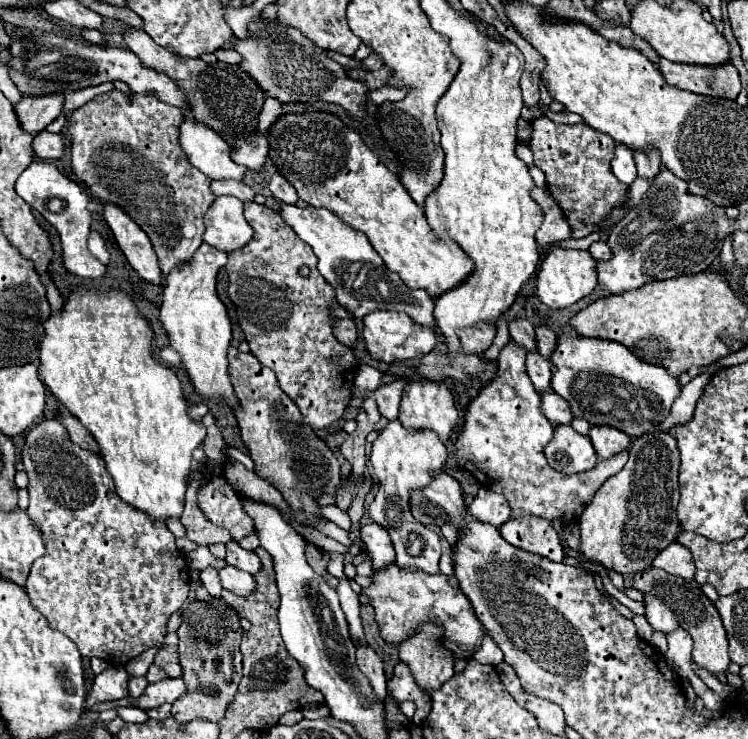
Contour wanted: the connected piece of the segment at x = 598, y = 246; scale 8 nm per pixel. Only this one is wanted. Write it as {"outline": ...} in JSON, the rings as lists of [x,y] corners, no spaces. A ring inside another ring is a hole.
{"outline":[[[594,242],[588,252],[590,252],[592,258],[596,258],[596,260],[610,260],[610,258],[612,258],[612,250],[608,248],[606,242]]]}

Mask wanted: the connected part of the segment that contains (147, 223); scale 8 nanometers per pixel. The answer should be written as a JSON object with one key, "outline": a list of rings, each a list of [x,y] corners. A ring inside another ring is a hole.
{"outline":[[[112,90],[108,94],[94,96],[90,102],[76,108],[70,114],[68,124],[74,174],[92,190],[98,200],[114,202],[126,210],[126,214],[146,232],[158,254],[164,276],[198,250],[204,234],[204,214],[216,198],[210,190],[212,180],[198,168],[190,166],[184,150],[178,146],[178,126],[182,120],[184,116],[180,108],[164,104],[150,94],[126,96],[120,90]]]}

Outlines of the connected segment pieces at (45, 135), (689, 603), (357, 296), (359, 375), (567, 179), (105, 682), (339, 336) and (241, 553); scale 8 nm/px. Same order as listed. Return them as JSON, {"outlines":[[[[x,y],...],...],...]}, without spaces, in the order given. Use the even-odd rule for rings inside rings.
{"outlines":[[[[40,132],[34,136],[32,142],[34,154],[42,160],[58,160],[64,154],[64,138],[60,134],[50,134],[50,132]]],[[[648,568],[640,574],[636,574],[634,588],[640,592],[652,592],[670,606],[670,610],[676,614],[680,626],[684,630],[688,630],[692,640],[694,640],[692,658],[698,666],[706,668],[710,674],[724,674],[726,672],[726,668],[730,664],[726,630],[722,626],[722,620],[720,620],[716,606],[704,596],[704,592],[700,590],[700,584],[696,580],[682,580],[678,576],[672,576],[664,570],[660,570],[660,568]]],[[[280,204],[280,212],[284,222],[288,222],[294,232],[312,246],[314,254],[318,256],[318,272],[334,286],[338,304],[346,308],[352,318],[360,318],[368,314],[372,308],[388,308],[394,312],[408,314],[414,322],[434,328],[434,300],[426,294],[426,290],[410,290],[396,272],[386,270],[378,252],[370,246],[362,232],[352,230],[348,224],[340,222],[330,210],[324,208],[298,208]]],[[[362,364],[362,366],[358,366],[354,384],[356,384],[356,388],[360,388],[360,390],[374,390],[374,388],[380,384],[380,378],[382,378],[382,372],[380,372],[380,370],[376,370],[374,366]]],[[[546,116],[532,120],[532,138],[528,148],[534,154],[534,166],[546,176],[546,186],[562,214],[570,224],[572,238],[584,238],[598,230],[608,230],[612,224],[608,216],[614,208],[622,208],[628,200],[628,186],[618,182],[610,170],[616,142],[590,126],[556,124]]],[[[108,666],[102,674],[94,678],[92,690],[84,702],[86,710],[92,710],[98,702],[122,700],[128,696],[128,674],[124,666]]],[[[344,318],[344,320],[334,320],[334,336],[340,344],[348,346],[348,348],[354,348],[354,342],[358,338],[356,334],[356,324],[352,318]]],[[[234,540],[226,544],[226,562],[238,570],[248,572],[248,574],[258,574],[258,570],[262,568],[260,558],[254,552],[242,550]]]]}

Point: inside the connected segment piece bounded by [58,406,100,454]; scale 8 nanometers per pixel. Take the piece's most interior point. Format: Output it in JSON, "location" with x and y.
{"location":[79,434]}

